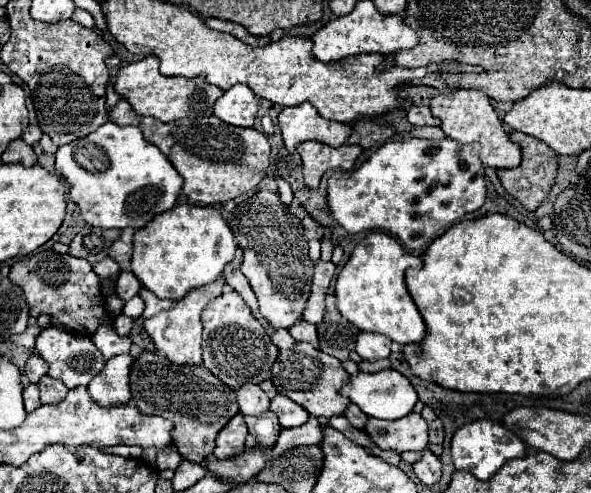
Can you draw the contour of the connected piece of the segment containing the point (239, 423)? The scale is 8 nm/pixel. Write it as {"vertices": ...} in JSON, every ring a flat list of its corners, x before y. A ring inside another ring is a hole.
{"vertices":[[237,414,229,420,227,428,217,436,217,448,215,458,231,458,245,452,245,436,247,436,247,424,243,422,243,414]]}

